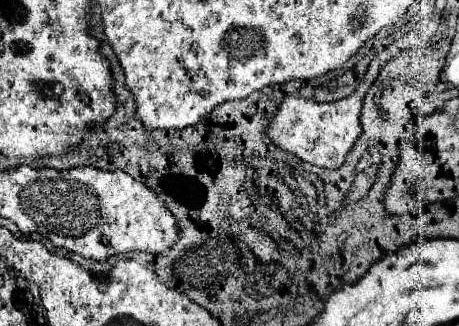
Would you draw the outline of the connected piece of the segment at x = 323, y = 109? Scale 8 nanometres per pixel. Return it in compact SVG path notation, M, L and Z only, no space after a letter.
M396 43L388 45L378 57L372 59L364 79L360 81L358 89L354 95L340 99L336 103L316 103L304 97L294 97L288 95L280 107L278 113L274 117L274 121L270 123L268 135L272 137L272 141L282 147L284 151L300 157L306 163L312 163L316 167L328 167L328 169L338 169L340 165L344 165L346 155L350 153L352 145L356 145L362 125L360 125L360 113L362 113L362 101L364 101L364 93L368 93L372 81L378 77L378 71L384 63L390 61L390 57L396 55Z

